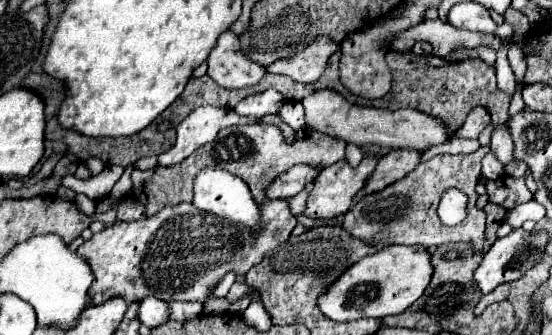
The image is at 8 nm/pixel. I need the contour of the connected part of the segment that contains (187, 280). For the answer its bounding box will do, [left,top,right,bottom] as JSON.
[78,200,296,304]

